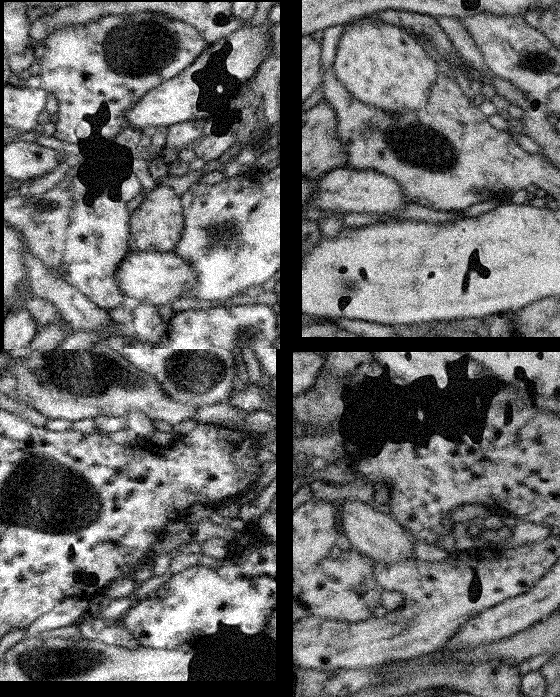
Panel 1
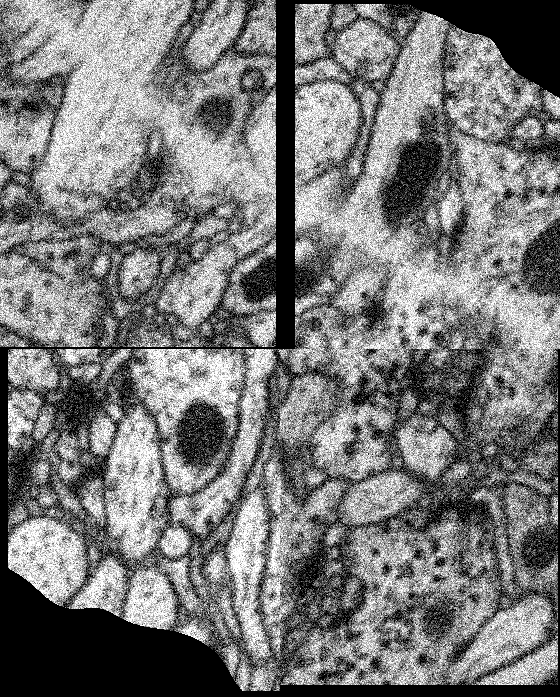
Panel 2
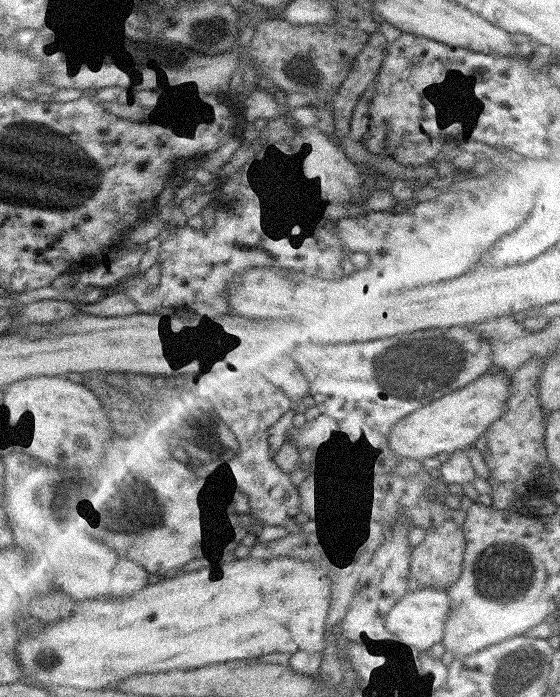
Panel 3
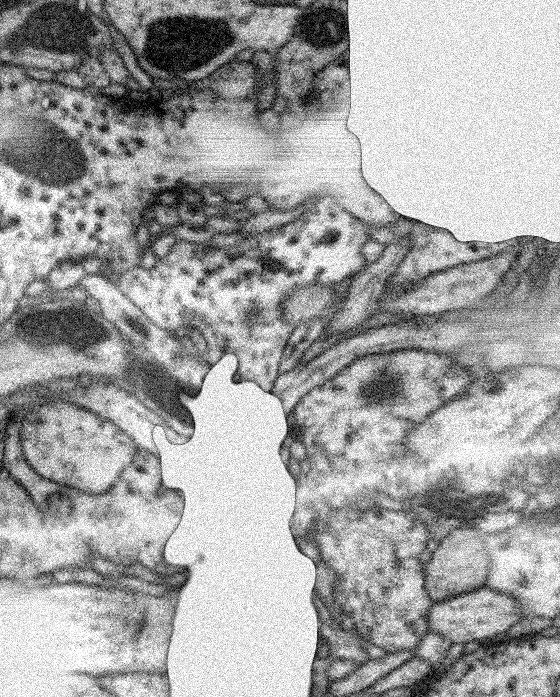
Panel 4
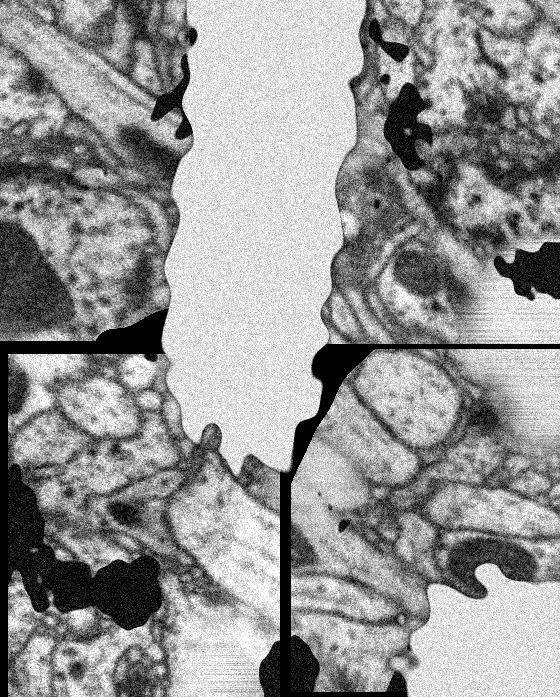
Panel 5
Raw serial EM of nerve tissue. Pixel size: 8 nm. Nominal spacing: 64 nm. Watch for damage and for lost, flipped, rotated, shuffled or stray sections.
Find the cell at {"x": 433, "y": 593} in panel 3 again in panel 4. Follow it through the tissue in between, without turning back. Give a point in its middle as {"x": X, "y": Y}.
{"x": 477, "y": 615}

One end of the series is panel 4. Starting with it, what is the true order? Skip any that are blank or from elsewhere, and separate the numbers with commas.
4, 2, 1, 5, 3

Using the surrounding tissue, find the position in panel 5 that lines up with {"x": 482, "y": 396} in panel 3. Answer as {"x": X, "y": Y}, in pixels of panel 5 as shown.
{"x": 462, "y": 513}

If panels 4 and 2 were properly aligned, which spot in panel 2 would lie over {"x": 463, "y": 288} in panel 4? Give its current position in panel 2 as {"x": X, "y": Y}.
{"x": 247, "y": 540}

